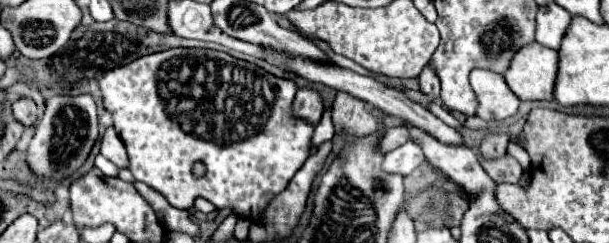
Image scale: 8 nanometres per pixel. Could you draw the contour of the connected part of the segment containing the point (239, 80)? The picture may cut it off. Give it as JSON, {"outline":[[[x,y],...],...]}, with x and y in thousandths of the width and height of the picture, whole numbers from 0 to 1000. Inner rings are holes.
{"outline":[[[291,193],[238,226],[172,300],[163,358],[169,432],[186,473],[186,523],[205,588],[215,720],[261,786],[291,860],[314,860],[320,811],[337,811],[356,860],[379,860],[399,901],[425,909],[448,811],[471,770],[475,737],[511,638],[517,514],[481,473],[484,333],[452,317],[366,210]],[[320,663],[333,663],[340,687],[337,728],[327,745],[314,728],[314,671]]]}

